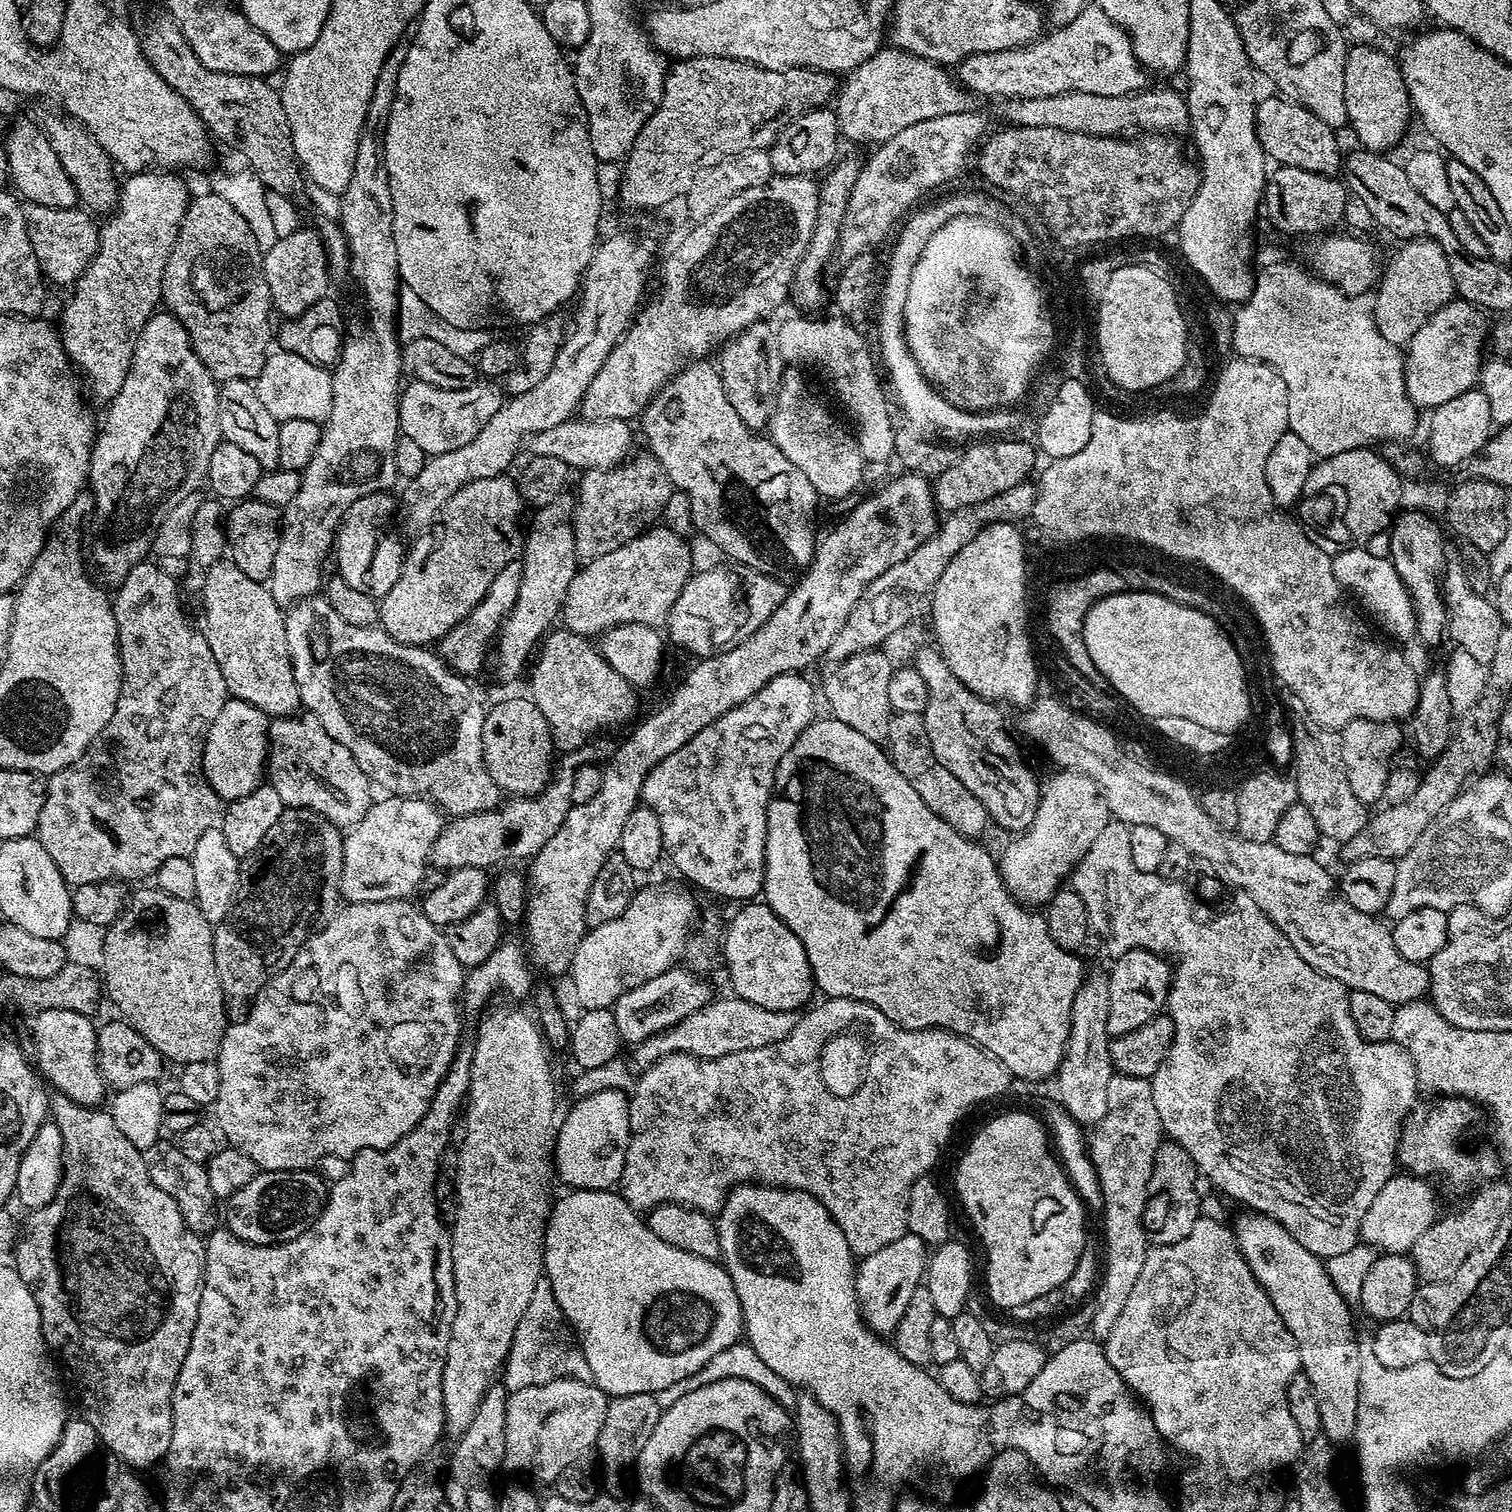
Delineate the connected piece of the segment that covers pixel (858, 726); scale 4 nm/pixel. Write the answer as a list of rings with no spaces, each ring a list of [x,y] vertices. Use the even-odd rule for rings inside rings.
[[[879,648],[848,656],[833,668],[835,670],[824,682],[824,692],[822,688],[823,699],[825,696],[832,708],[831,715],[866,735],[871,741],[883,743],[889,736],[894,715],[890,704],[889,684],[896,669],[895,663],[892,664],[889,656]]]

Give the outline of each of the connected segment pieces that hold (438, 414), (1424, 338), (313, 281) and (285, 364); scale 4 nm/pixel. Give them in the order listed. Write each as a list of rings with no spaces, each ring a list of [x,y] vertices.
[[[422,381],[409,384],[400,394],[398,428],[403,435],[418,442],[429,457],[469,444],[502,407],[502,399],[492,388],[440,389]]]
[[[1453,298],[1449,304],[1442,306],[1442,310],[1435,312],[1425,324],[1418,326],[1418,330],[1409,338],[1404,356],[1404,381],[1408,399],[1417,409],[1433,410],[1477,387],[1482,367],[1480,355],[1484,352],[1484,344],[1486,348],[1486,328],[1484,332],[1483,318],[1485,319],[1481,309],[1466,303],[1465,300]]]
[[[299,228],[288,237],[277,239],[274,244],[266,248],[263,253],[264,273],[266,282],[270,286],[272,303],[281,317],[295,318],[301,316],[305,310],[322,300],[329,292],[328,272],[330,265],[327,252],[319,231]]]
[[[273,351],[266,366],[262,366],[262,374],[256,377],[254,383],[258,398],[262,398],[262,406],[266,406],[266,410],[270,410],[270,414],[274,414],[278,421],[306,418],[324,422],[332,413],[332,372],[318,367],[314,362],[306,362],[306,358],[293,352]]]

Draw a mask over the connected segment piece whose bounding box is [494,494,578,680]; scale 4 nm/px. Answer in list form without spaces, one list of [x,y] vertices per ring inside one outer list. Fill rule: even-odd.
[[[561,494],[552,504],[539,509],[535,514],[537,516],[532,520],[532,529],[527,529],[524,541],[518,598],[501,625],[500,635],[494,644],[494,664],[496,660],[496,668],[504,680],[514,679],[527,666],[528,659],[531,656],[533,659],[538,645],[555,625],[552,623],[555,620],[557,623],[558,617],[563,613],[570,582],[578,571],[578,557],[572,533],[573,497]]]

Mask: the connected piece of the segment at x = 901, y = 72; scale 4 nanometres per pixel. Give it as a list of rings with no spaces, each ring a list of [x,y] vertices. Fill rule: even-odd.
[[[903,50],[891,51],[876,52],[847,73],[845,80],[848,81],[839,85],[834,115],[845,141],[879,146],[916,122],[963,112],[969,107],[969,93],[953,77],[952,81],[941,65],[921,60]]]

